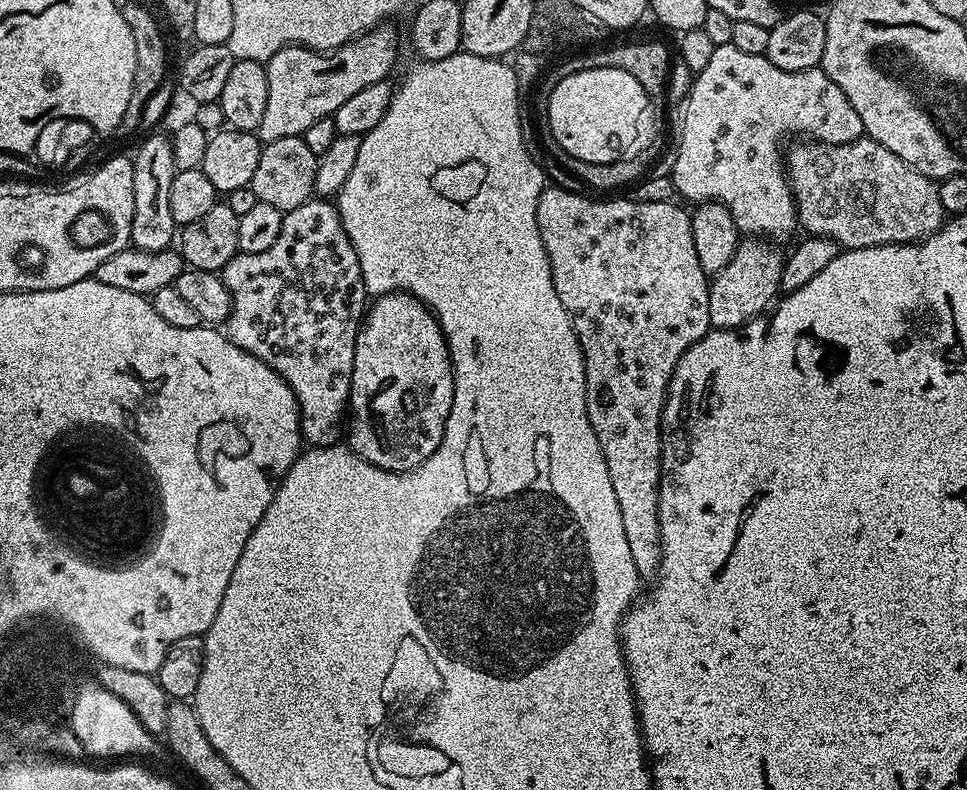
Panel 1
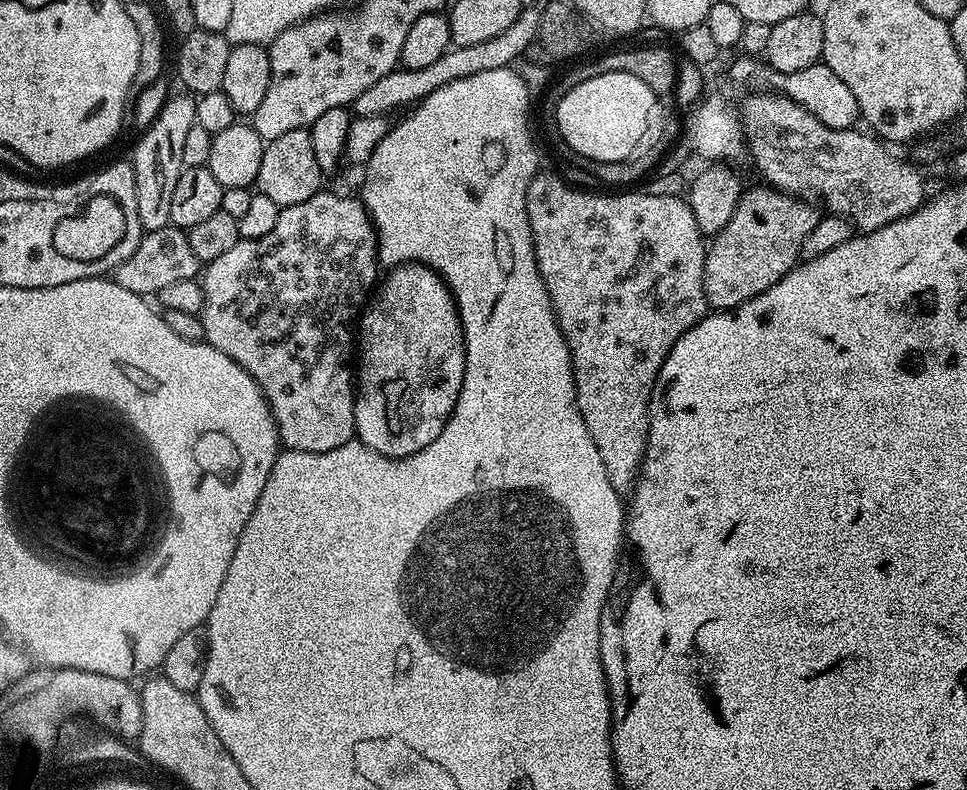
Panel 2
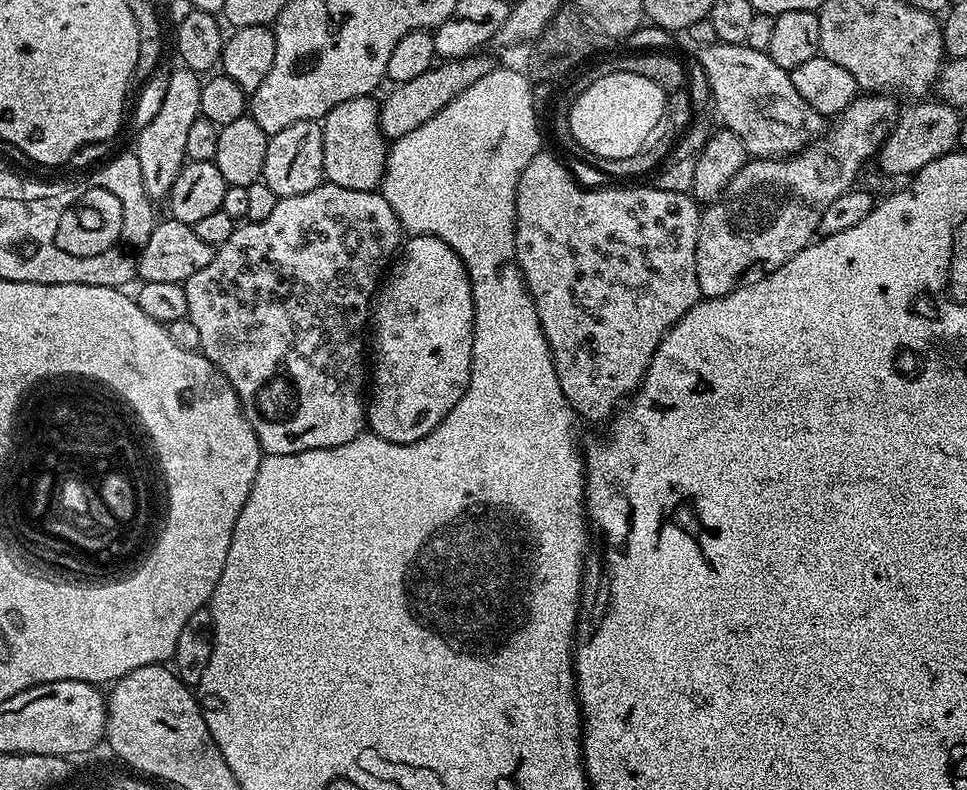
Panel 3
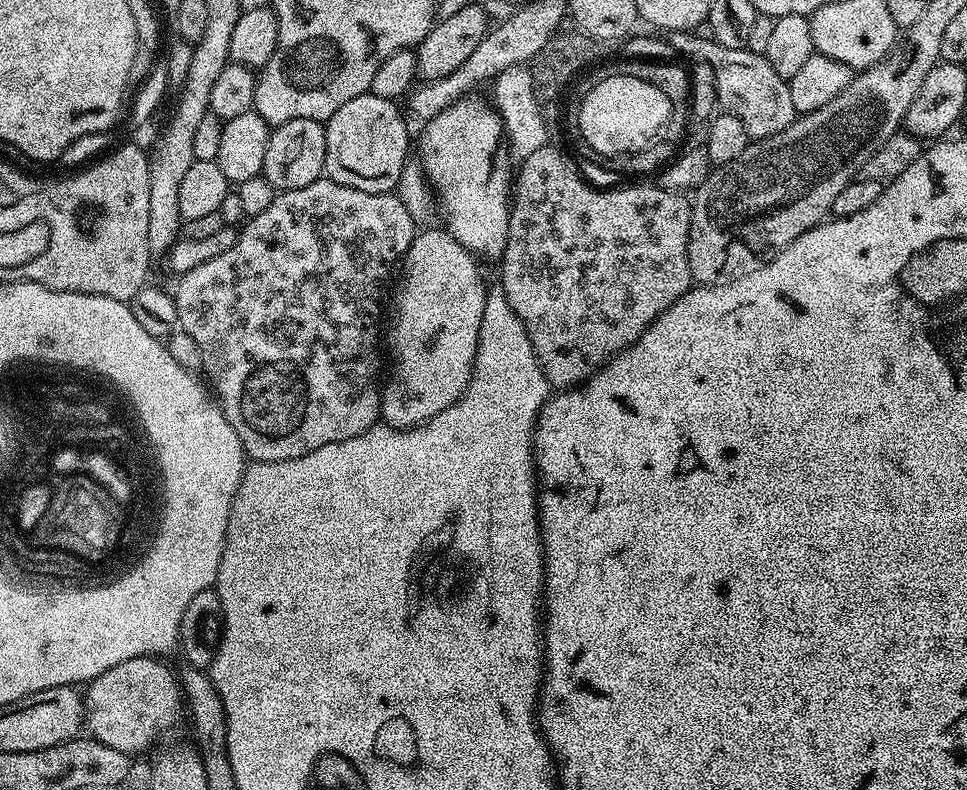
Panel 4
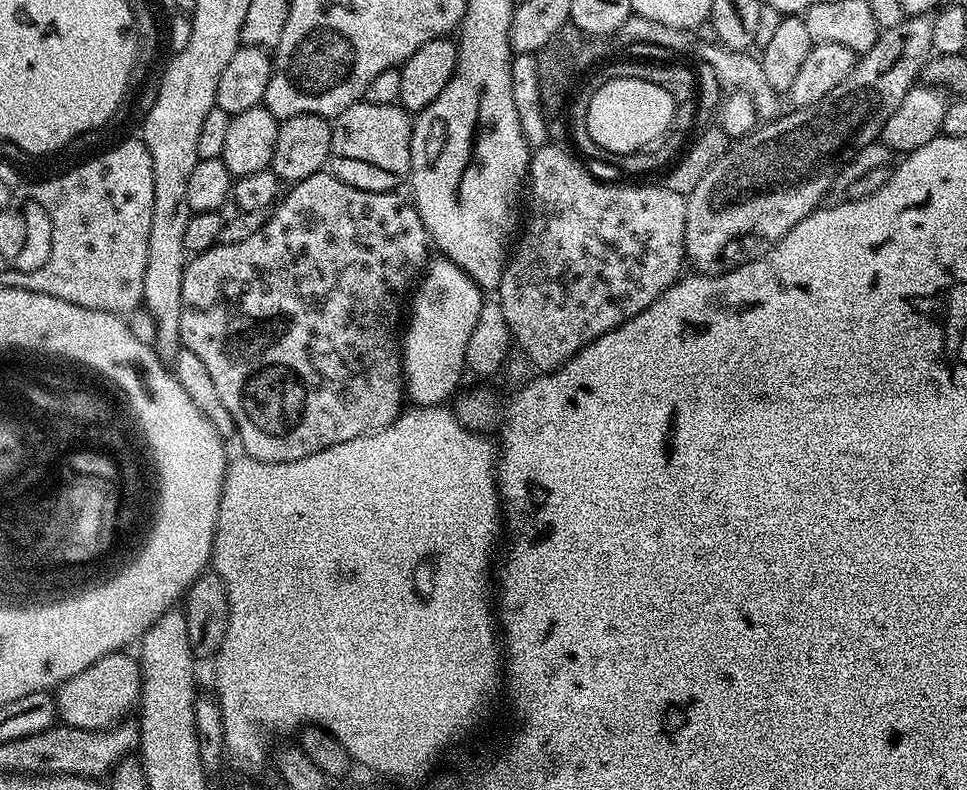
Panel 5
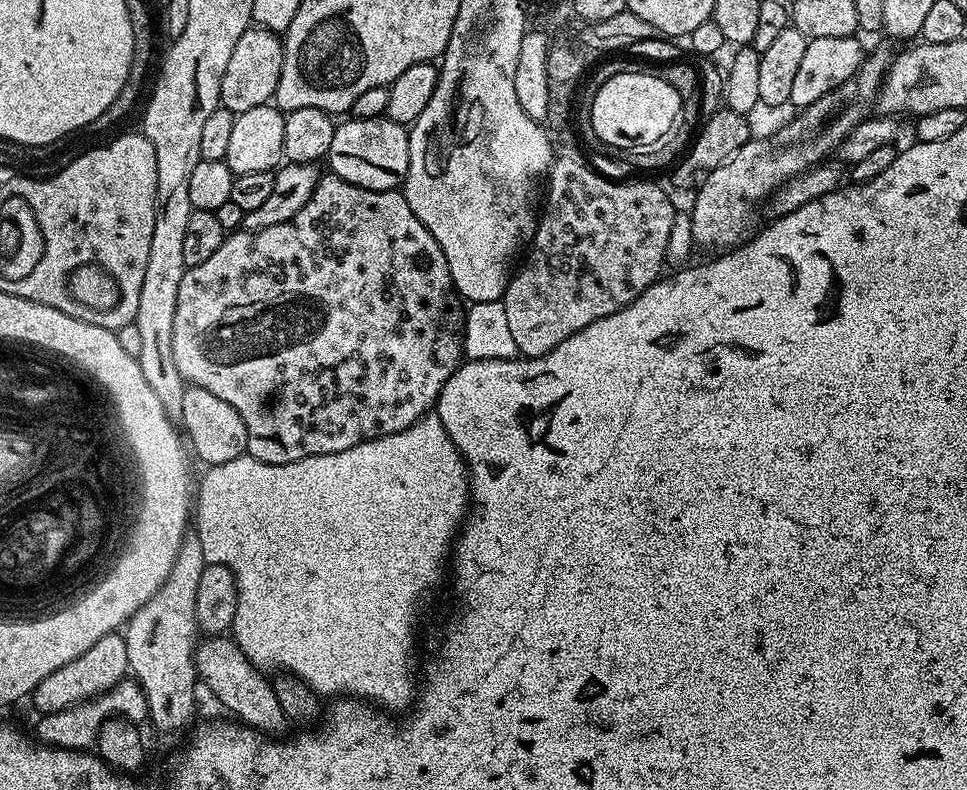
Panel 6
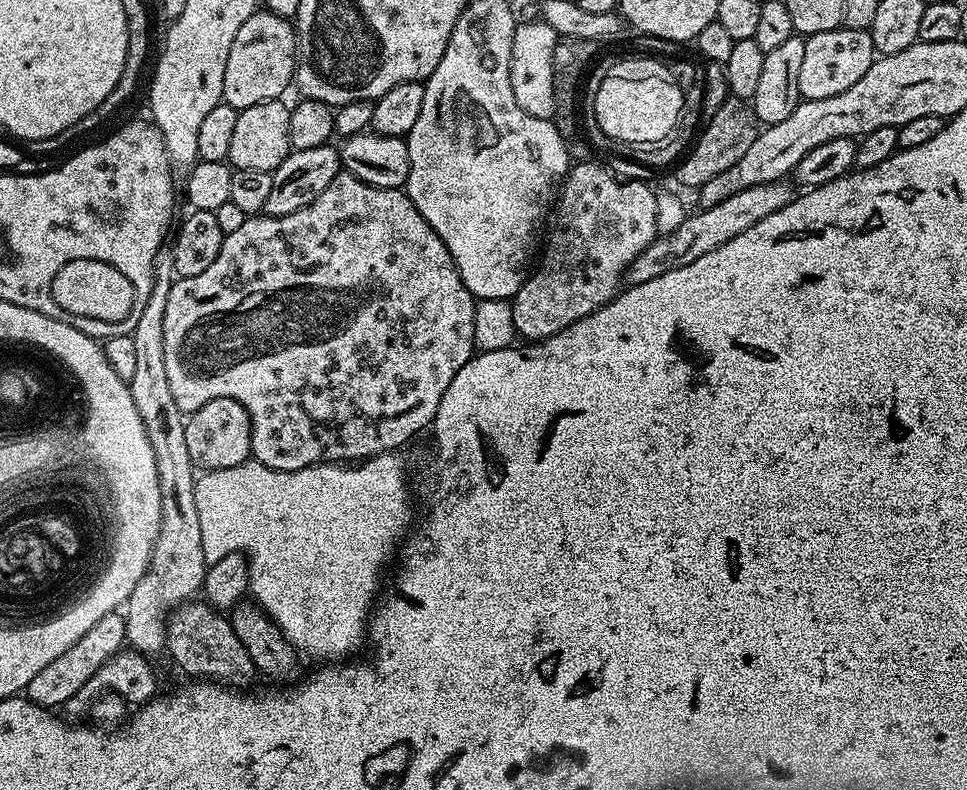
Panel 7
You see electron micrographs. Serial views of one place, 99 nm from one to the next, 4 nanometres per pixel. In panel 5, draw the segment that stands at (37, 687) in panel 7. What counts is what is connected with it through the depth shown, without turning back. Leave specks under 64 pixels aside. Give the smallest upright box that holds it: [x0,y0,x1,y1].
[55,651,140,730]

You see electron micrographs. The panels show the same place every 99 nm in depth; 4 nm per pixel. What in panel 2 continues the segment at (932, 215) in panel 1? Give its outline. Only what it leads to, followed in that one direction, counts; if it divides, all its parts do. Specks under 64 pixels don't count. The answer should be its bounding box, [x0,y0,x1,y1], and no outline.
[738,91,926,234]

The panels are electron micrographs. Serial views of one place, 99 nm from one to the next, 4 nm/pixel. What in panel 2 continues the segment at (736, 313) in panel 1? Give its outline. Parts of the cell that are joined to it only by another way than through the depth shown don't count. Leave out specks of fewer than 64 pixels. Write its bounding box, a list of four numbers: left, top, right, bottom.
[704,186,821,310]

